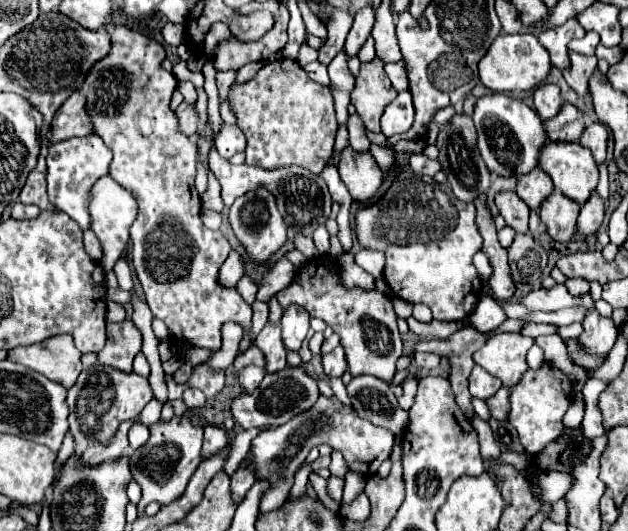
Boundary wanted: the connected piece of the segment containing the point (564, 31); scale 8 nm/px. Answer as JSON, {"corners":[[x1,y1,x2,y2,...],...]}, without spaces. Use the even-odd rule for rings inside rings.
{"corners":[[570,18,566,24,556,26,552,30,544,32,542,38,542,46,550,52,550,60,556,68,566,70,570,66,570,58,568,58,568,42,574,38,582,38,586,32,580,26,580,22,576,18]]}

